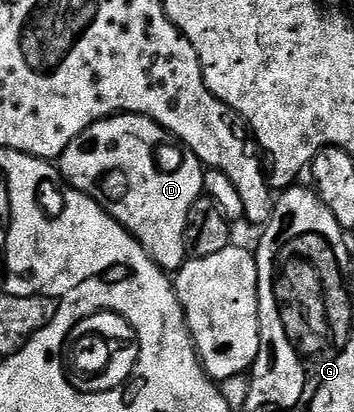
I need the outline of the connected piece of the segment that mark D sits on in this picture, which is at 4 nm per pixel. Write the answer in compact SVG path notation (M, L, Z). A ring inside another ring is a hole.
M121 114L92 124L58 158L60 175L78 191L98 202L139 244L159 268L169 274L179 272L188 256L186 226L190 206L205 195L205 167L186 145L148 116Z

